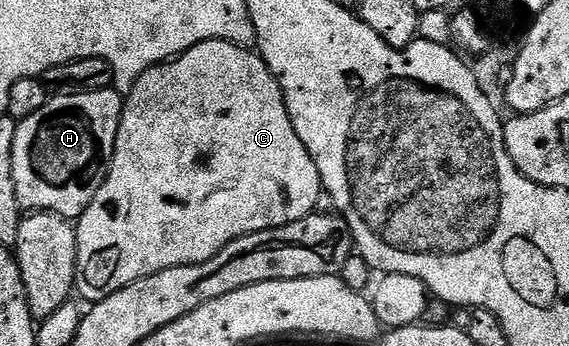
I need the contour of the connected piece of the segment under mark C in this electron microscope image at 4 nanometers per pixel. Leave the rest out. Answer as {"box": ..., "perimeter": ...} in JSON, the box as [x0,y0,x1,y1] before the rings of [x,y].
{"box":[75,39,322,304],"perimeter":[[[221,39],[202,41],[194,45],[177,59],[160,63],[136,78],[127,92],[124,101],[124,112],[116,134],[116,148],[112,164],[108,170],[102,189],[98,189],[98,197],[90,201],[86,213],[82,213],[76,223],[78,237],[78,261],[76,262],[75,294],[81,300],[88,299],[89,304],[110,297],[110,293],[118,293],[126,285],[138,281],[142,277],[150,277],[154,273],[162,273],[162,269],[174,269],[178,265],[194,265],[202,261],[210,261],[222,248],[230,245],[238,237],[246,237],[250,233],[258,233],[266,229],[274,229],[282,225],[290,225],[317,210],[316,202],[322,199],[322,184],[318,165],[310,157],[306,145],[294,133],[294,125],[290,121],[290,113],[286,109],[286,101],[274,73],[266,65],[266,61],[255,50],[239,47]]]}

